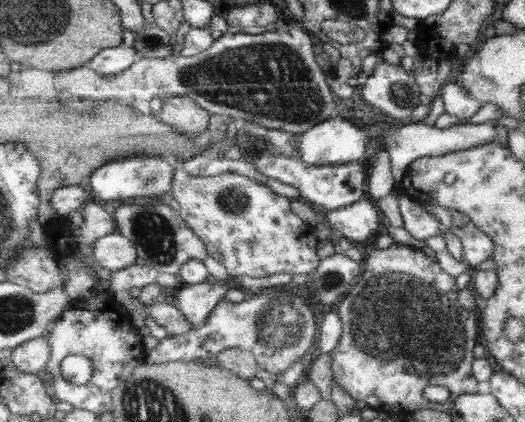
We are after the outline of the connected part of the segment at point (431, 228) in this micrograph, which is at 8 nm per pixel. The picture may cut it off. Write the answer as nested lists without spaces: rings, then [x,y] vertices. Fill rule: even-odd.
[[[403,193],[399,205],[405,220],[404,229],[415,239],[426,241],[429,237],[436,237],[443,232],[441,220],[411,196]]]

